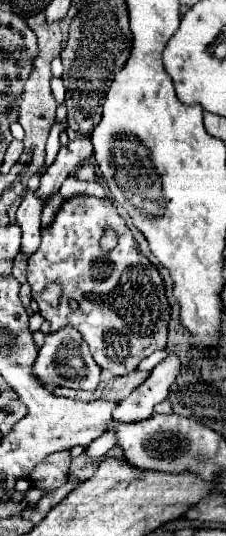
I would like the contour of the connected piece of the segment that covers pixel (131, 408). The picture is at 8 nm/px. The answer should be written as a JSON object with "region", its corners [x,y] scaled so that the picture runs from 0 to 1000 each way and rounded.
{"region":[[[783,662],[730,666],[624,715],[580,737],[562,737],[544,748],[527,748],[518,763],[500,767],[500,782],[527,789],[606,789],[650,782],[677,771],[677,759],[712,752],[748,722],[774,715],[774,703],[801,688],[801,677]]]}

